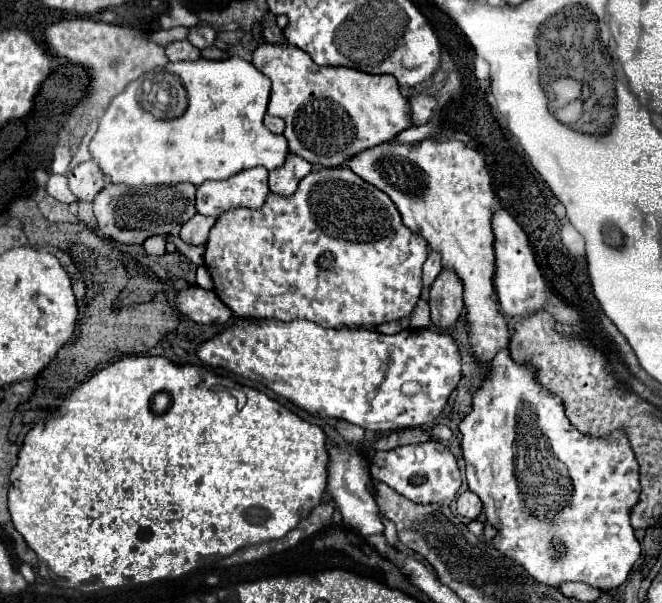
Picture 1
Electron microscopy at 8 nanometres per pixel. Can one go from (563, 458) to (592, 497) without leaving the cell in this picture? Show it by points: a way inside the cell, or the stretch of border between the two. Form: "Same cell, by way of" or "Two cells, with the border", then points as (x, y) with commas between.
Same cell, by way of (582, 477)

